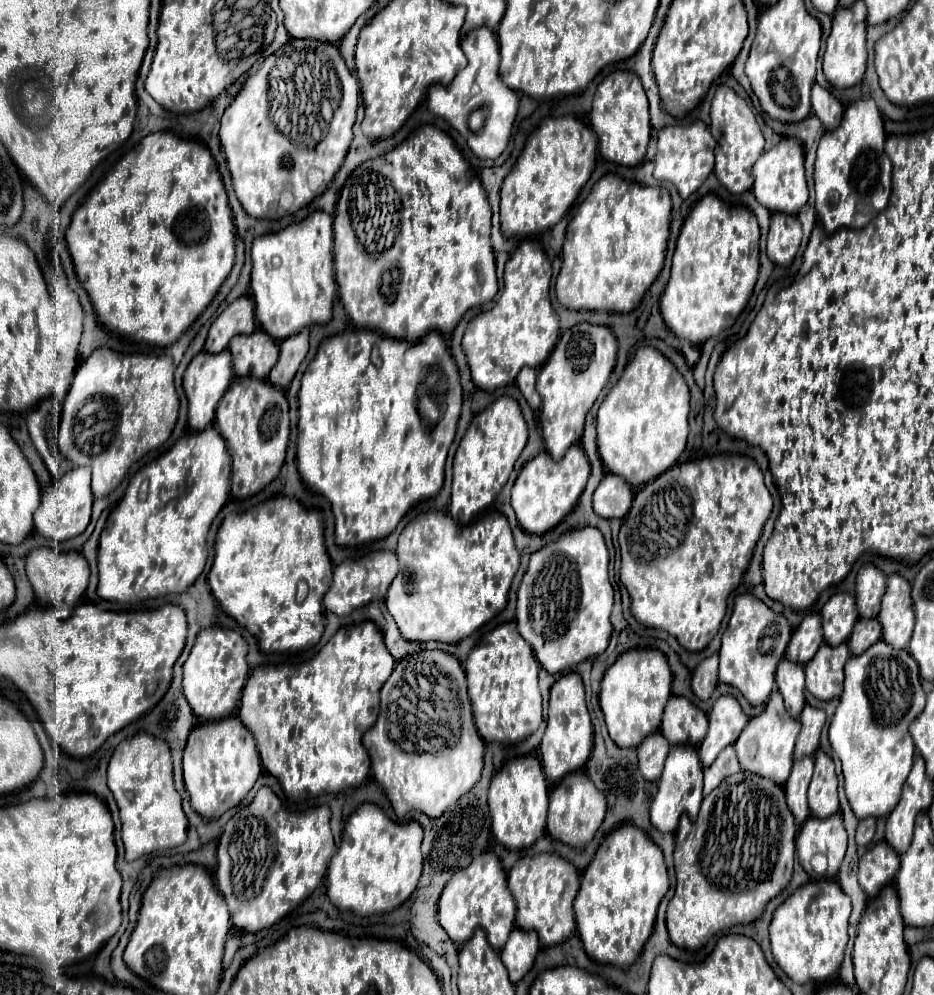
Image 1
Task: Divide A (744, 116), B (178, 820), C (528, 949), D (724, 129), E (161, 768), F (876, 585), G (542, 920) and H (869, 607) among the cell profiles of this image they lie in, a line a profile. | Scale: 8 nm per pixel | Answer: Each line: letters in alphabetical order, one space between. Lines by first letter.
A D
B E
C
F H
G

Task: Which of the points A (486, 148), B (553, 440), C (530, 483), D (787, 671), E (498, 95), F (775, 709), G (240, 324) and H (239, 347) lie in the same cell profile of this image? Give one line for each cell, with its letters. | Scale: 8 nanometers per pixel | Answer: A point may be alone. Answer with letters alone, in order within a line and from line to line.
A E
B
C
D
F
G
H

